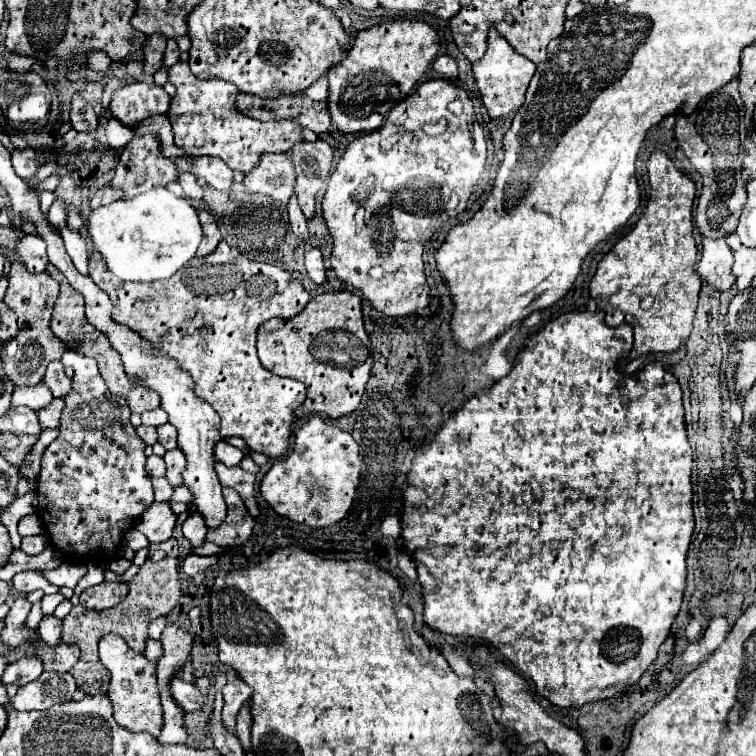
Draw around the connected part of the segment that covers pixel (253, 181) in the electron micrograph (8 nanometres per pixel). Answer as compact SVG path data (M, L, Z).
M277 153L263 155L257 169L245 175L245 187L251 193L271 195L281 205L287 205L289 197L295 193L295 169L291 157Z

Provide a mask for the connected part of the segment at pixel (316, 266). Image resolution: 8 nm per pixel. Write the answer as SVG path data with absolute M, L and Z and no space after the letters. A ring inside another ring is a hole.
M309 249L305 253L305 265L307 265L309 277L317 285L321 285L321 283L327 281L327 277L325 277L325 265L323 265L323 257L321 257L321 251L319 249Z

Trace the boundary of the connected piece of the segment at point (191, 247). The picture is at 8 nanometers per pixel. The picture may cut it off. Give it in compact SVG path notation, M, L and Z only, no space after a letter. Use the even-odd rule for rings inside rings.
M153 189L137 195L131 201L113 201L107 207L99 207L91 211L89 235L93 239L93 247L105 257L107 267L113 275L117 275L123 281L157 281L157 279L171 277L195 257L203 231L201 231L197 211L189 201L175 197L167 189Z

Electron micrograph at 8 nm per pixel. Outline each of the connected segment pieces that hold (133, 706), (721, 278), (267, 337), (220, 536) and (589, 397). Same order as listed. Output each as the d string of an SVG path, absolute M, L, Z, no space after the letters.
M109 633L99 641L99 659L111 673L107 697L113 703L115 721L129 731L147 731L159 737L163 725L163 709L159 703L159 689L155 677L155 663L147 661L143 653L135 653L119 635Z
M703 237L701 245L703 245L701 261L697 263L699 275L719 291L731 289L731 285L735 283L735 277L731 273L733 251L725 243L725 237L717 237L717 239Z
M349 291L339 293L323 293L309 301L305 311L295 315L293 319L269 319L257 331L257 353L265 369L275 375L291 377L301 381L307 387L307 399L299 407L299 417L309 415L327 415L331 419L339 419L349 415L357 409L365 385L369 381L369 373L373 367L371 357L371 341L363 327L363 313L361 313L361 297Z
M225 487L223 497L227 503L227 517L221 523L221 527L207 531L207 541L221 547L239 547L249 539L255 521L247 513L237 491Z
M565 313L561 317L557 317L555 321L547 323L547 327L533 335L527 343L527 347L519 353L517 363L513 367L513 371L499 379L493 389L471 397L459 411L455 411L445 423L443 427L433 435L431 441L423 441L413 457L411 469L407 471L407 489L403 491L403 509L401 509L401 537L403 537L403 551L413 559L415 567L417 567L417 581L423 587L423 601L425 601L425 611L423 611L423 619L425 625L429 629L433 629L435 633L443 633L443 635L453 635L453 637L461 637L461 639L483 639L487 643L491 643L503 657L507 657L525 679L529 679L537 693L545 699L549 699L555 707L581 707L585 703L593 703L593 701L603 701L603 699L611 699L613 695L621 693L623 689L627 689L629 685L635 685L641 675L649 669L649 665L657 659L659 647L661 643L667 639L669 629L681 609L681 599L685 593L685 579L687 579L687 565L685 565L685 557L689 551L689 543L691 543L691 535L693 535L693 509L691 509L691 499L693 499L693 491L691 491L691 447L689 447L689 439L687 439L687 431L685 431L685 419L683 419L683 403L681 403L681 387L677 383L677 379L665 371L661 367L661 363L649 363L649 369L643 369L635 375L621 375L619 373L619 359L627 357L627 349L631 349L633 345L633 329L629 325L621 325L621 327L607 327L603 321L603 313Z

